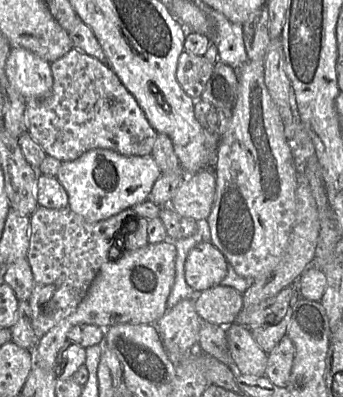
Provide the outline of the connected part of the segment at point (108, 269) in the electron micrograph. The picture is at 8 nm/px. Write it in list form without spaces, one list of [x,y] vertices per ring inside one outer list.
[[[163,241],[156,244],[149,243],[145,247],[136,250],[125,251],[119,258],[105,262],[76,310],[39,338],[33,350],[35,364],[54,371],[57,355],[68,341],[67,333],[75,325],[92,324],[106,330],[108,327],[118,324],[150,324],[157,322],[168,310],[167,300],[175,279],[175,259],[175,245]]]

